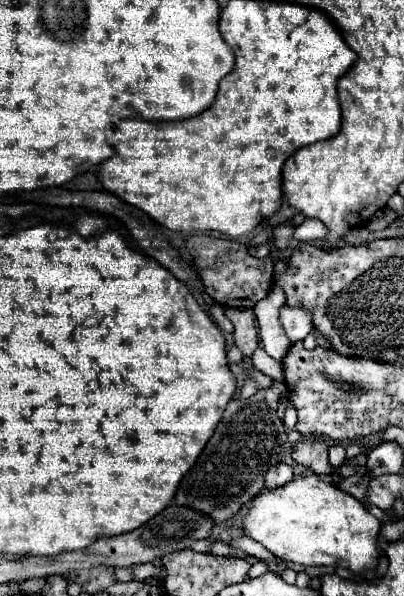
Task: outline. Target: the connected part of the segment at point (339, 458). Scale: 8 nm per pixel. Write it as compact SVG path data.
M333 445L329 449L329 461L333 467L341 467L345 461L345 445Z

